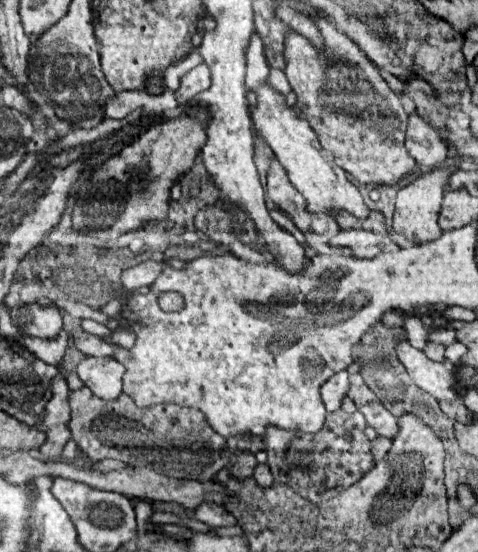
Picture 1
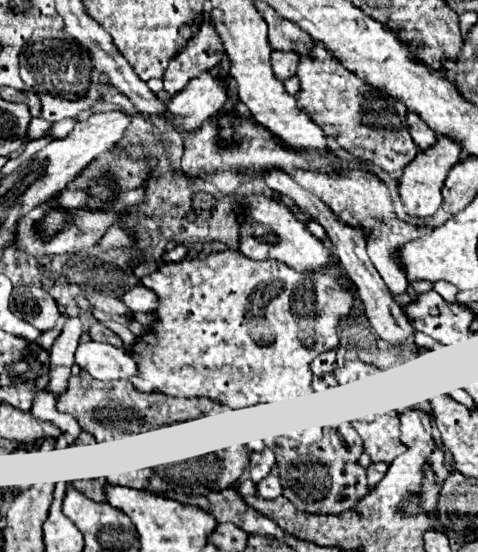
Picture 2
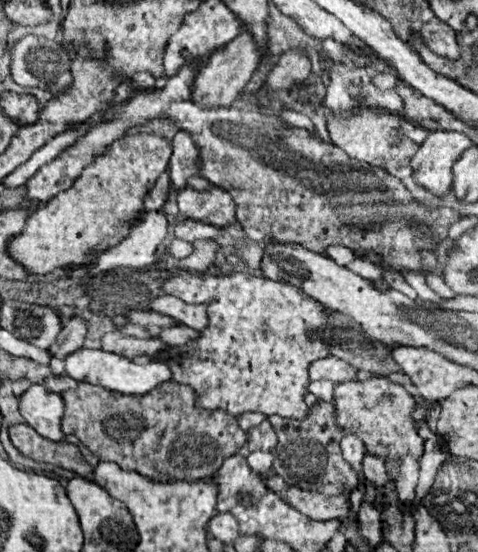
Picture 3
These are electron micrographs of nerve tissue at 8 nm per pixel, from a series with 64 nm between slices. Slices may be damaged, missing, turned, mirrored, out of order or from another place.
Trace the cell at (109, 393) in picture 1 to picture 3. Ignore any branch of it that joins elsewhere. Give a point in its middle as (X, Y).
(113, 371)

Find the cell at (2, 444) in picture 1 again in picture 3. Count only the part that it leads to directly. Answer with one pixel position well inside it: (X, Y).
(32, 446)

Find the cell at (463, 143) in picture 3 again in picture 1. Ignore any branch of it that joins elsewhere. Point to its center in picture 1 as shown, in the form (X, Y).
(418, 206)

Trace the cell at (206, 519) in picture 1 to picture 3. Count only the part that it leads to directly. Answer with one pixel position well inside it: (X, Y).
(223, 526)

